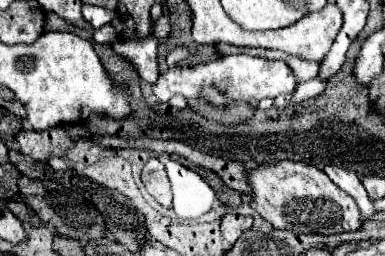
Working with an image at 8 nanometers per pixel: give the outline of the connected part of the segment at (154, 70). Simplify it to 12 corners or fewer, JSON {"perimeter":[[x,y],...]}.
{"perimeter":[[116,40],[112,48],[130,60],[140,78],[154,84],[160,76],[156,40]]}

